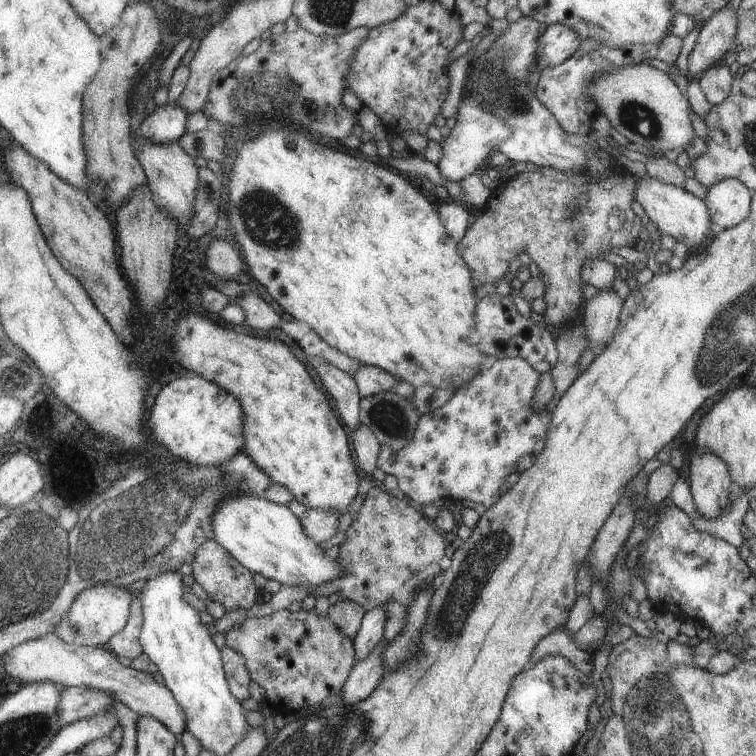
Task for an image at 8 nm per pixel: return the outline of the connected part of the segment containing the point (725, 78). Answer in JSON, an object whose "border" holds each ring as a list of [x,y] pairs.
{"border":[[[722,62],[712,65],[701,73],[699,87],[710,105],[717,105],[730,95],[732,77],[729,68]]]}

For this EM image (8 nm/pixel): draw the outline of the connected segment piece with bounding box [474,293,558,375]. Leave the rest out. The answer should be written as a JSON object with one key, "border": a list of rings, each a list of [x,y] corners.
{"border":[[[491,294],[483,296],[475,308],[475,327],[478,336],[479,352],[489,359],[523,358],[539,375],[550,372],[557,360],[557,350],[551,332],[545,325],[537,326],[531,318],[525,318],[517,312],[512,296]]]}

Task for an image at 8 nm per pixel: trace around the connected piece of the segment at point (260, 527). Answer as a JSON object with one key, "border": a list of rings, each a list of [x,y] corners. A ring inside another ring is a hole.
{"border":[[[250,494],[225,498],[215,506],[211,526],[214,533],[212,540],[223,546],[236,562],[253,575],[259,574],[283,586],[305,586],[307,590],[345,576],[345,570],[337,564],[336,558],[330,560],[325,557],[325,550],[303,534],[301,520],[286,505]]]}

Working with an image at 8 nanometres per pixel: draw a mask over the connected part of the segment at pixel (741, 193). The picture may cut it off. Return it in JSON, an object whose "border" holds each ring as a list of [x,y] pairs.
{"border":[[[727,179],[709,188],[703,201],[710,212],[715,230],[723,230],[743,222],[751,210],[755,191],[746,188],[739,180]]]}

